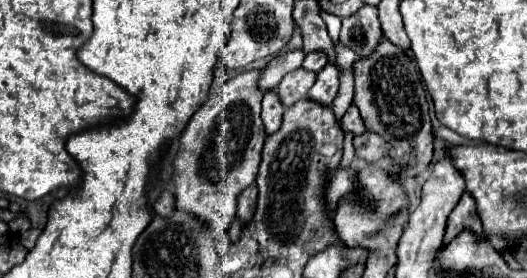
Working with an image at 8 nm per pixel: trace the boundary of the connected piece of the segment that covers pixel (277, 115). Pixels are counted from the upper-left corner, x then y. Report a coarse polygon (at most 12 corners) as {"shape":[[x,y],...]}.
{"shape":[[276,90],[264,92],[262,120],[268,134],[280,128],[284,104]]}

